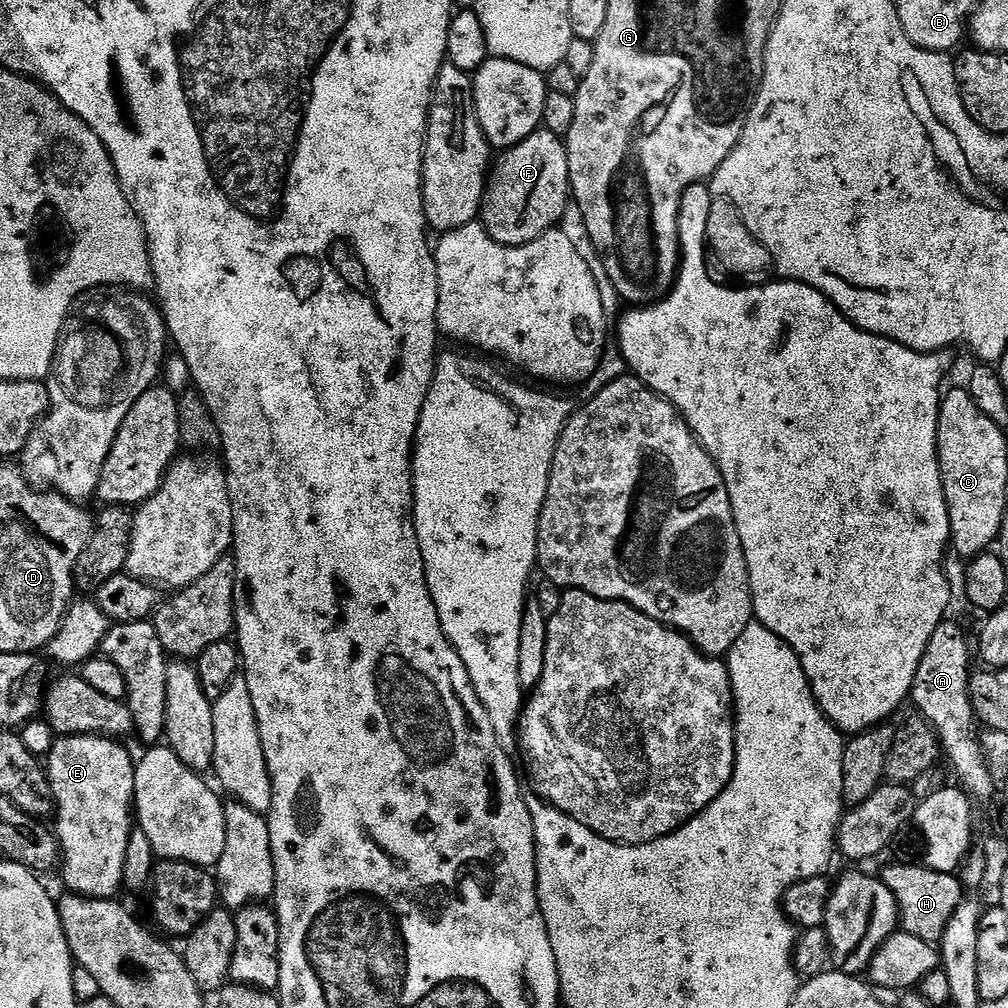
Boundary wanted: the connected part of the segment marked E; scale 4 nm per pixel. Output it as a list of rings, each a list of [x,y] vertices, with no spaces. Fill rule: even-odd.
[[[98,735],[98,736],[65,736],[63,738],[57,739],[55,742],[57,744],[53,746],[52,753],[50,753],[48,756],[48,764],[47,764],[47,760],[46,760],[46,771],[48,774],[48,785],[52,788],[51,798],[52,798],[52,802],[54,805],[54,821],[56,820],[56,828],[55,828],[55,824],[54,824],[54,835],[55,835],[56,839],[59,840],[59,842],[60,842],[60,850],[62,853],[63,867],[65,867],[65,866],[68,867],[68,869],[66,869],[64,872],[64,884],[66,887],[68,887],[65,889],[67,889],[67,891],[69,893],[75,894],[77,896],[88,896],[92,900],[113,899],[113,897],[115,897],[117,895],[115,892],[118,890],[121,891],[122,885],[124,883],[124,863],[126,862],[126,846],[128,845],[128,838],[134,830],[134,820],[133,820],[134,793],[136,790],[136,770],[134,767],[134,756],[133,756],[133,760],[132,760],[131,754],[128,753],[127,750],[124,749],[122,745],[120,745],[123,743],[117,742],[115,739],[109,738],[107,736],[102,736],[102,735]]]

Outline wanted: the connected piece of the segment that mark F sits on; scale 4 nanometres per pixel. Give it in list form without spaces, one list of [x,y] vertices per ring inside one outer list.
[[[537,130],[525,140],[507,149],[500,161],[495,161],[484,190],[482,223],[494,242],[509,248],[537,240],[544,232],[551,232],[561,223],[563,214],[570,207],[570,166],[565,141],[547,130]]]

